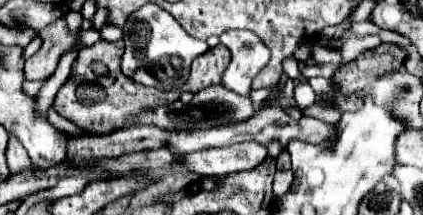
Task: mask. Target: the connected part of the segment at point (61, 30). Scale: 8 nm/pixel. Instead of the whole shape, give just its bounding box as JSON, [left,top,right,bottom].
[25,19,101,81]

